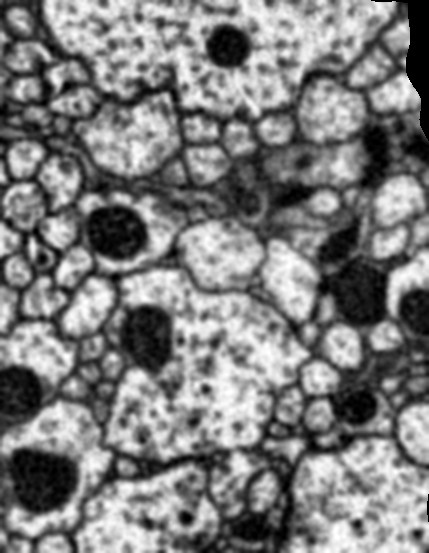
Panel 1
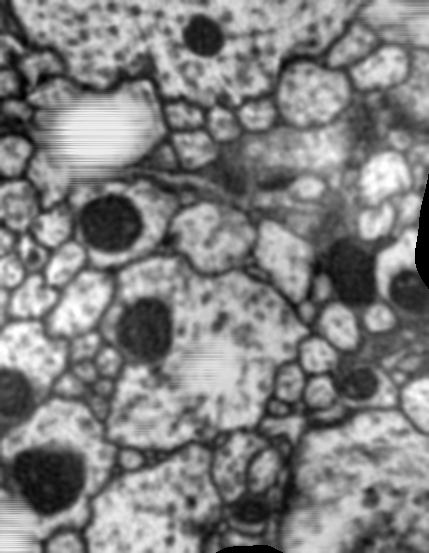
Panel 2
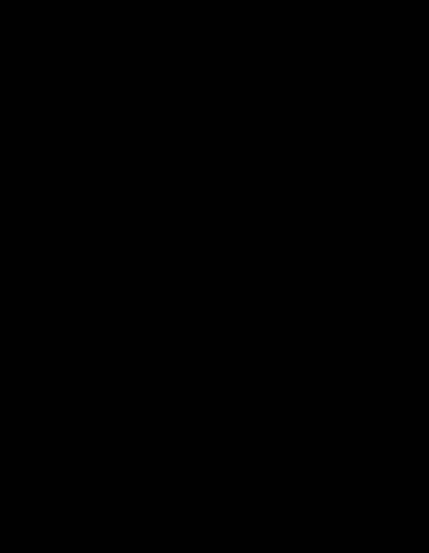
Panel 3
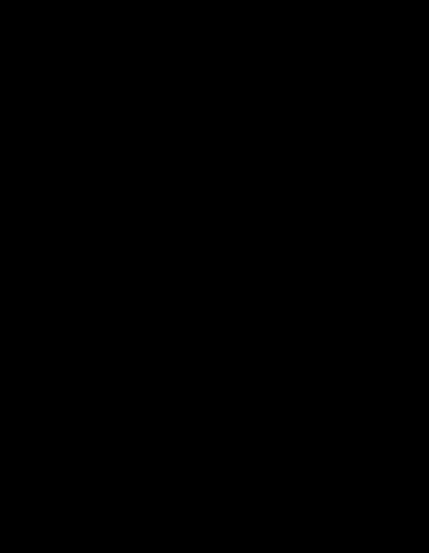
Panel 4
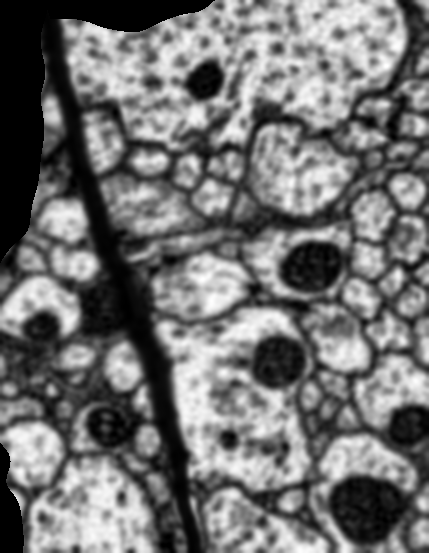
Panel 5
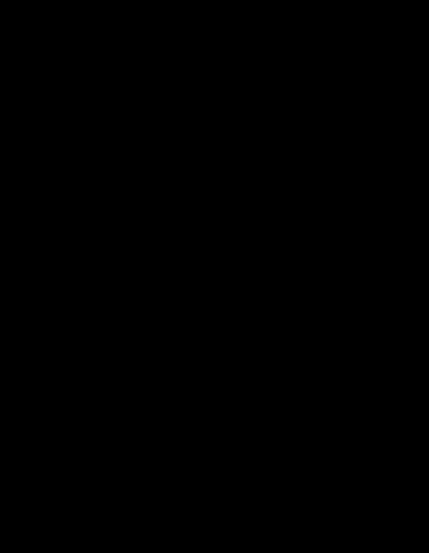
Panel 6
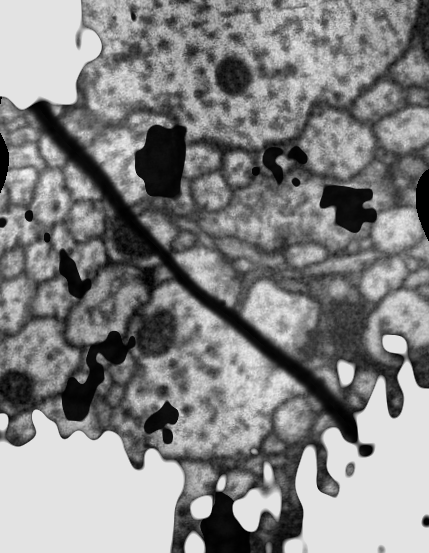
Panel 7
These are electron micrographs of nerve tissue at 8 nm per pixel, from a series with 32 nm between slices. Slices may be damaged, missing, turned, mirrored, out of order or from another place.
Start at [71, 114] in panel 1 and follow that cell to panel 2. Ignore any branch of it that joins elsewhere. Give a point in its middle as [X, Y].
[54, 94]

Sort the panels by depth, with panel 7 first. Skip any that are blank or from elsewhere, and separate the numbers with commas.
7, 5, 2, 1

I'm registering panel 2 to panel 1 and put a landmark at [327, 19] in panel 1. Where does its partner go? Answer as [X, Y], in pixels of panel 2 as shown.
[302, 4]

